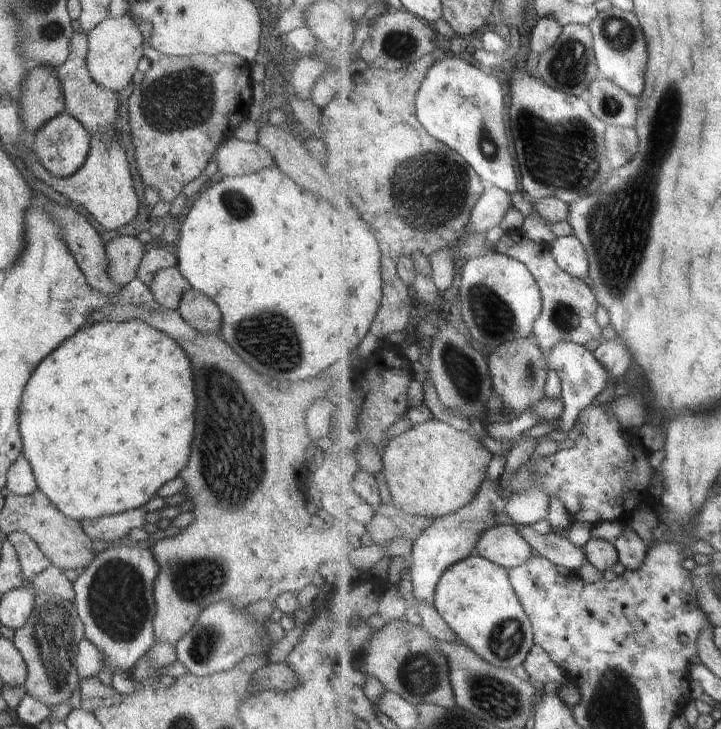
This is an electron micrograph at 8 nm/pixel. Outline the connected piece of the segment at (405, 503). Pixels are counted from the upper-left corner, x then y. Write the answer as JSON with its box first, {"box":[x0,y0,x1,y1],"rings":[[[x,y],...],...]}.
{"box":[380,418,495,520],"rings":[[[434,418],[431,422],[418,423],[392,439],[380,459],[385,464],[384,475],[381,477],[388,482],[393,503],[412,516],[434,520],[456,514],[458,510],[474,502],[483,489],[484,482],[490,479],[489,470],[495,454],[488,450],[481,438],[472,435],[472,432],[458,430],[455,426]]]}

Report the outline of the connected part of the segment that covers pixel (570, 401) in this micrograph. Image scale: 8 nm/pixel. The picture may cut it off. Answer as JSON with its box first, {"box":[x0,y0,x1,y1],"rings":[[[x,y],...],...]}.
{"box":[547,340,613,432],"rings":[[[564,340],[555,346],[555,349],[547,353],[550,357],[551,370],[556,370],[562,378],[563,399],[566,403],[566,410],[561,418],[561,428],[570,432],[577,428],[580,414],[595,403],[596,398],[606,390],[606,387],[613,382],[610,370],[596,358],[596,353],[585,345],[574,341]]]}

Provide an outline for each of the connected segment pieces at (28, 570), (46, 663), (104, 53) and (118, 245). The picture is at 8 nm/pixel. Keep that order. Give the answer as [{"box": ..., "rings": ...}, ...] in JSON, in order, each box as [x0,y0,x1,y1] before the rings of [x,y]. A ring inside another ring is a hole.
[{"box":[7,531,51,588],"rings":[[[16,531],[10,533],[7,537],[12,542],[12,546],[14,546],[14,550],[16,550],[18,555],[26,586],[31,588],[34,576],[46,570],[51,565],[50,561],[40,552],[36,542],[27,534]]]},{"box":[12,594,84,707],"rings":[[[49,594],[35,596],[34,608],[28,622],[15,630],[12,640],[27,668],[25,682],[27,694],[49,707],[67,703],[80,686],[76,653],[84,637],[84,625],[80,622],[73,602]]]},{"box":[87,14,144,92],"rings":[[[125,14],[120,18],[106,18],[87,36],[87,67],[88,74],[96,86],[104,90],[119,92],[128,88],[137,70],[138,62],[144,56],[144,38],[138,30],[138,21]]]},{"box":[105,236,144,286],"rings":[[[119,236],[105,245],[108,268],[106,274],[118,286],[136,278],[143,257],[144,245],[136,236]]]}]

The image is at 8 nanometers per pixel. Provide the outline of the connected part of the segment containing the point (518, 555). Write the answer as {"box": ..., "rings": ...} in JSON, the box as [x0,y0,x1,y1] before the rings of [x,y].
{"box":[476,524,534,571],"rings":[[[499,524],[484,533],[476,545],[476,554],[511,571],[526,566],[534,558],[533,549],[519,527]]]}

